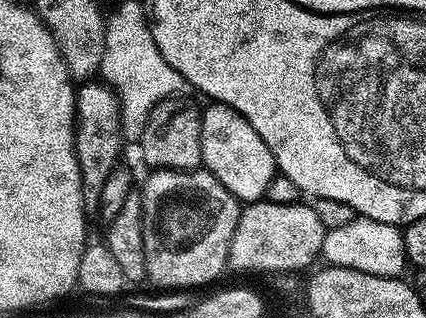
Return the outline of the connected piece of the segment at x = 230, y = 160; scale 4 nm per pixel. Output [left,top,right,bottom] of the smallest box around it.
[202,102,276,204]

